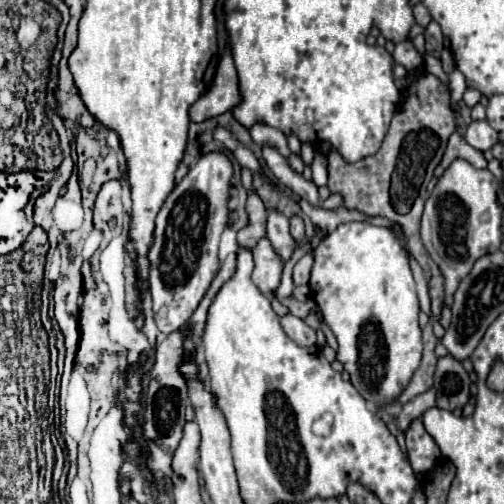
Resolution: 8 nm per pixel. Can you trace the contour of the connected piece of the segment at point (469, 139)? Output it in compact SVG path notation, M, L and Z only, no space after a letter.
M472 121L466 131L466 143L484 153L484 151L490 151L498 143L498 135L488 125L488 121Z

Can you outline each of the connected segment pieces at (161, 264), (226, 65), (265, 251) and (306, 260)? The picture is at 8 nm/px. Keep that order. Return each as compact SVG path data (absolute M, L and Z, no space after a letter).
M222 153L202 155L198 165L172 189L164 201L154 227L154 241L148 249L150 293L156 325L162 333L188 327L192 313L202 301L218 269L218 241L230 223L226 201L230 197L232 163Z
M226 45L210 89L190 107L190 119L194 123L202 123L210 117L218 117L234 109L240 103L242 103L240 83L230 53L230 45Z
M266 237L256 243L252 253L254 253L252 281L264 295L274 297L276 289L280 285L280 277L282 277L282 261L274 253L274 249Z
M306 253L306 255L294 265L294 285L308 285L310 267L312 267L312 255Z

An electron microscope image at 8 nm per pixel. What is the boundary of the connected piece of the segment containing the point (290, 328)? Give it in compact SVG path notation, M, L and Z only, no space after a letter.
M284 315L282 317L282 329L286 331L286 335L300 347L312 347L316 345L316 331L310 329L302 319L294 317L294 315Z

